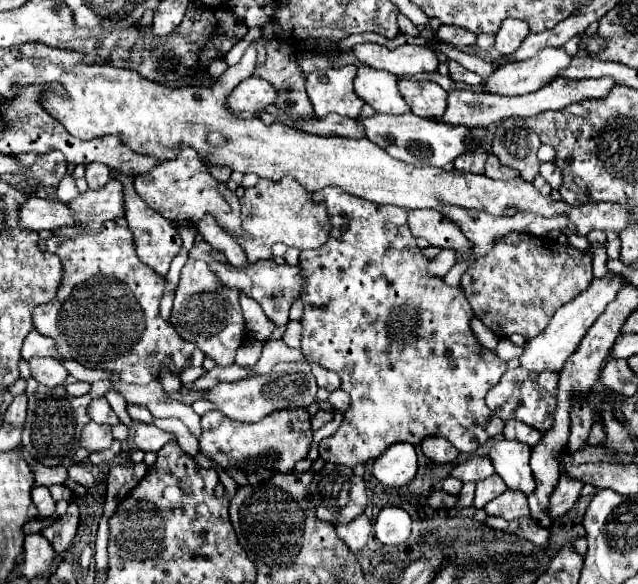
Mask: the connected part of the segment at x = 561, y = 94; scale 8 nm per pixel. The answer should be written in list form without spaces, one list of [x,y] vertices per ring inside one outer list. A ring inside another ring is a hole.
[[[557,77],[553,83],[545,85],[543,89],[521,95],[521,97],[505,97],[505,95],[489,95],[489,93],[475,93],[471,89],[459,89],[459,91],[449,91],[447,93],[447,109],[445,115],[441,115],[439,121],[445,121],[449,125],[463,125],[463,127],[477,127],[477,125],[493,125],[501,119],[507,117],[533,117],[543,111],[559,111],[565,109],[567,105],[581,103],[585,99],[603,99],[609,95],[609,91],[617,85],[613,77],[599,77],[599,79],[565,79]]]

